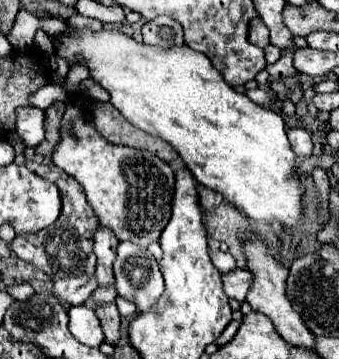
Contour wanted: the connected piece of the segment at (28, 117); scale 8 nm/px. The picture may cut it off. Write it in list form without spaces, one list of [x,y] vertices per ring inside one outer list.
[[[35,107],[16,110],[16,132],[26,147],[37,146],[44,140],[44,112]]]

